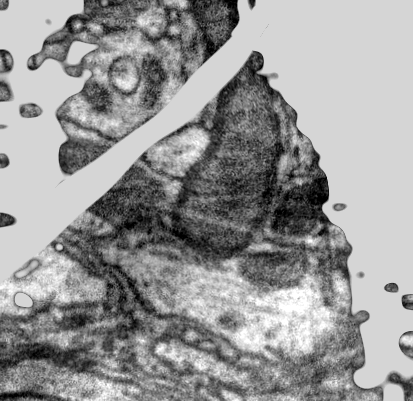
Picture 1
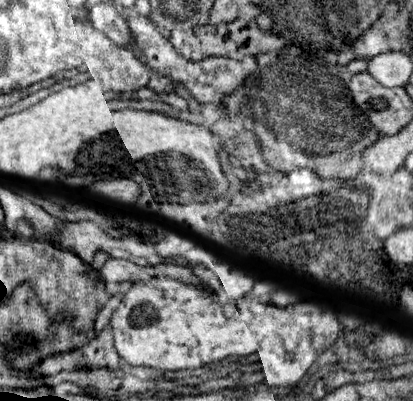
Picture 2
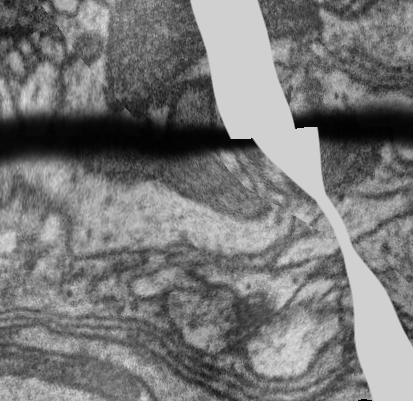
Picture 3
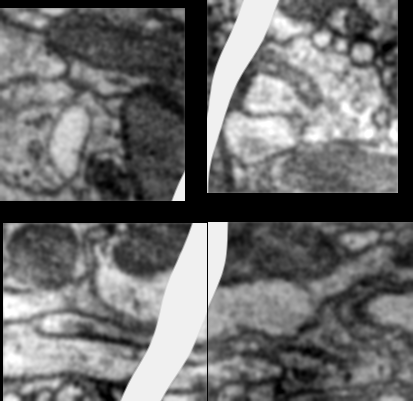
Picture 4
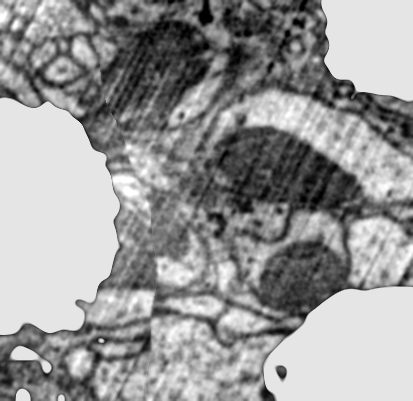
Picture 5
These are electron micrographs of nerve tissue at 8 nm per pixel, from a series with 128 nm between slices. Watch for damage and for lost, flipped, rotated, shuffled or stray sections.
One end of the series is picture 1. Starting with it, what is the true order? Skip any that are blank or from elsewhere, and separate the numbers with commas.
1, 4, 3, 2, 5

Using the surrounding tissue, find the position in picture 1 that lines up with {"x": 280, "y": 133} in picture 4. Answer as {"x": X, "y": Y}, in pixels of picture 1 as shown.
{"x": 123, "y": 124}

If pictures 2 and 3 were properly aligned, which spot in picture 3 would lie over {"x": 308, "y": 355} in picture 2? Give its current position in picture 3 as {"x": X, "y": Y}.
{"x": 176, "y": 323}

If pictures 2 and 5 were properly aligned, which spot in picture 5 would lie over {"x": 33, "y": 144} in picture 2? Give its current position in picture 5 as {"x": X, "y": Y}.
{"x": 409, "y": 194}

